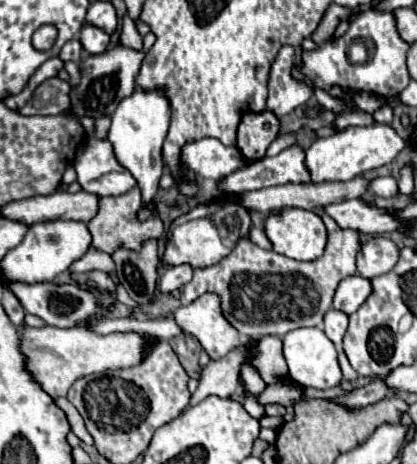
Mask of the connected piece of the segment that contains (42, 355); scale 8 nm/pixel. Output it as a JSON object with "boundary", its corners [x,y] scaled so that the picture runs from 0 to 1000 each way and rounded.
{"boundary":[[[55,705],[46,713],[46,731],[50,731],[50,761],[60,769],[60,795],[79,808],[84,825],[98,830],[98,838],[137,860],[137,856],[156,856],[165,834],[218,804],[242,804],[257,795],[300,795],[300,791],[319,791],[329,782],[343,778],[348,761],[353,761],[353,735],[348,726],[329,722],[329,718],[271,718],[271,722],[233,722],[218,718],[199,705],[185,709],[127,709],[127,705],[98,705],[98,709],[79,709],[79,705]]]}

